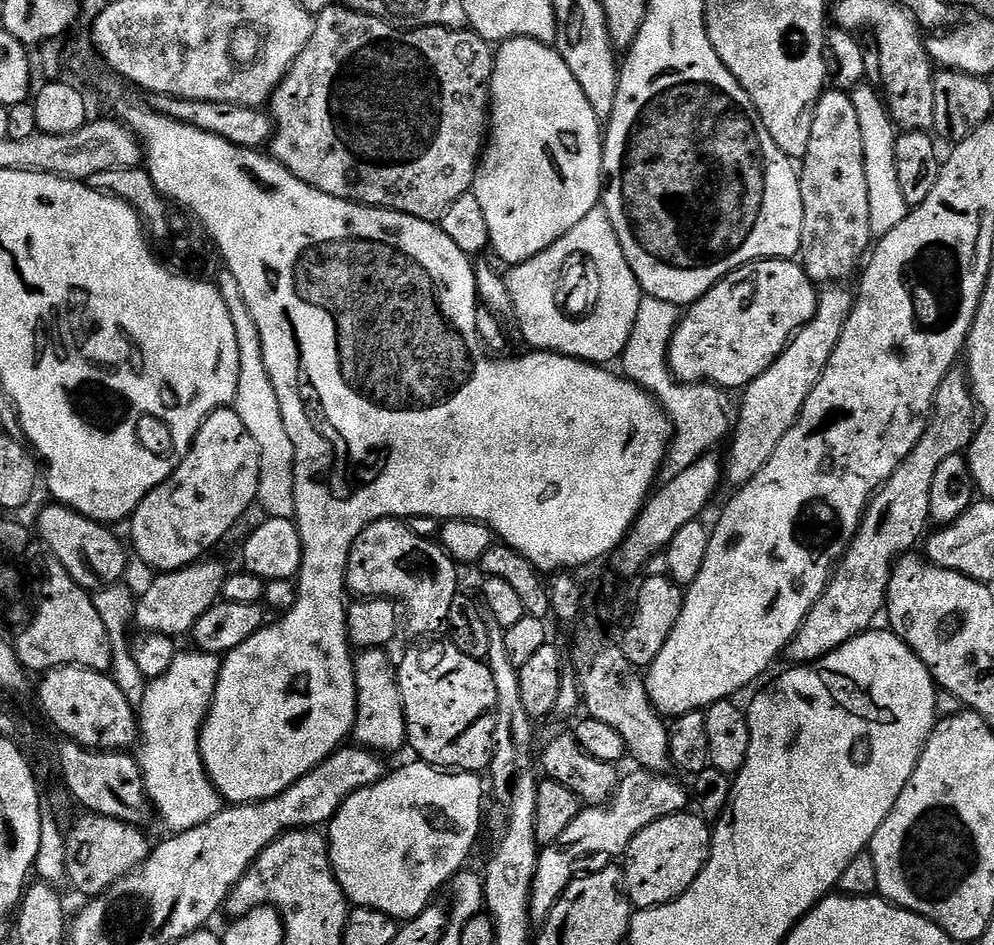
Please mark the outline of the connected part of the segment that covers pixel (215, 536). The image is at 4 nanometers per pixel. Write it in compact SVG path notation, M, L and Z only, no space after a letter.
M235 407L211 412L172 477L150 490L132 513L130 548L135 559L137 556L163 574L188 568L207 557L208 551L247 514L248 507L257 503L259 481L260 451Z

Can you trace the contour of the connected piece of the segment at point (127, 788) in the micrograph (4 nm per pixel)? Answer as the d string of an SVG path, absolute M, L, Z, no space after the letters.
M64 742L60 748L60 776L68 792L89 813L109 816L127 824L147 825L154 809L144 789L144 775L140 761L124 750L97 750L80 744Z

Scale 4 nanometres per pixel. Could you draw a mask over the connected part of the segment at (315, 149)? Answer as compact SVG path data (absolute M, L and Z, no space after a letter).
M333 2L315 17L310 42L306 42L302 54L298 54L298 58L292 63L292 69L272 91L270 115L274 131L270 141L270 155L283 168L290 170L294 178L306 182L314 190L322 190L322 194L351 200L353 204L363 204L369 208L387 208L393 212L401 212L403 216L438 222L444 217L446 210L450 210L450 206L458 202L458 198L467 196L473 191L476 183L476 165L480 162L482 149L486 143L486 133L490 128L490 85L493 63L493 45L474 31L455 28L401 30L394 24L356 12L353 8L346 8L343 3Z

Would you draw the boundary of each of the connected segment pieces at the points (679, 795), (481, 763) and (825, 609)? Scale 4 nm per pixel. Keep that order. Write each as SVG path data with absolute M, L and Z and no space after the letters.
M643 770L635 771L621 779L616 787L616 793L607 804L585 807L578 814L578 818L574 818L574 822L566 826L566 831L555 842L541 847L528 903L533 925L543 926L548 920L550 910L568 888L568 883L577 875L576 863L579 860L588 860L591 856L623 857L628 851L628 844L646 826L667 816L683 812L689 807L689 789L675 784L670 778L671 775Z
M424 642L421 648L412 648L405 654L401 660L398 660L396 668L396 681L400 687L402 694L402 706L404 707L404 717L406 718L406 730L408 731L407 747L413 748L417 752L419 759L425 764L431 764L433 768L441 770L455 770L457 772L471 772L473 774L484 774L492 767L492 749L496 746L496 707L498 706L498 690L494 690L494 674L490 674L487 663L482 660L475 660L466 654L462 654L462 650L458 650L458 646L454 646L451 642L444 644L428 644L432 642Z
M953 370L938 386L936 400L932 403L932 418L918 446L914 446L906 462L873 496L848 553L832 573L828 589L820 595L798 634L788 644L786 656L792 659L793 665L804 666L813 660L821 660L875 625L872 623L876 615L879 612L881 615L886 608L893 564L901 556L911 553L915 549L912 547L920 539L921 543L929 531L928 524L932 520L930 494L938 466L942 466L946 458L967 453L977 431L978 405L969 377L963 371Z

